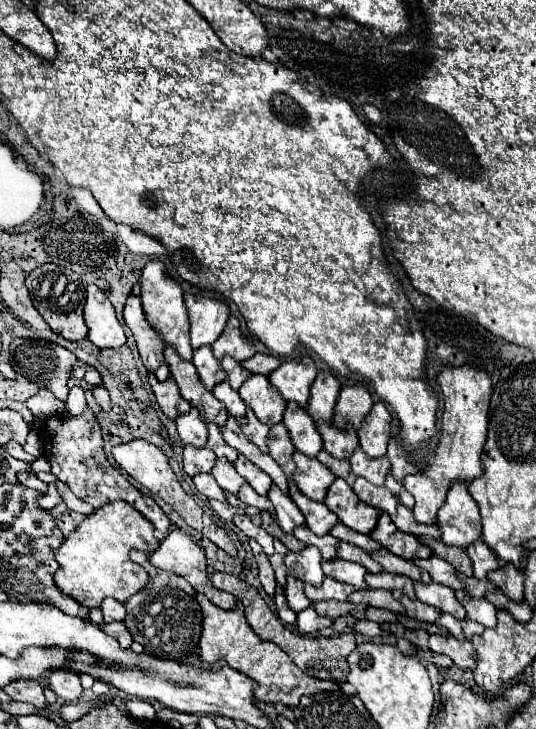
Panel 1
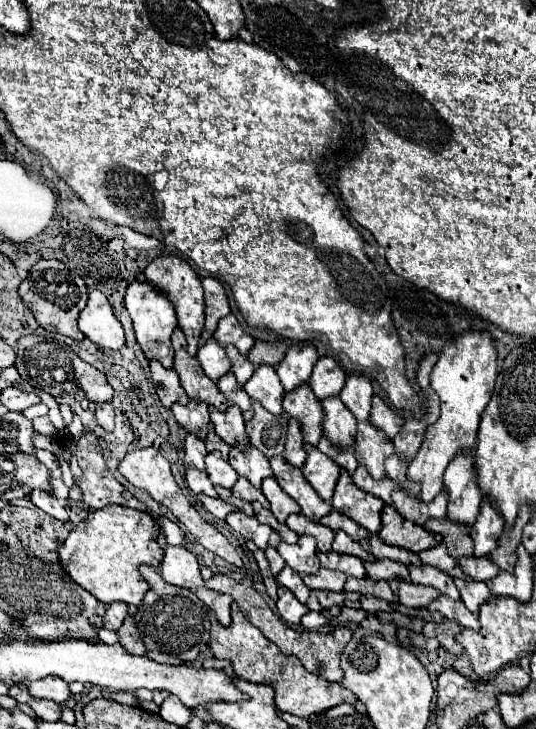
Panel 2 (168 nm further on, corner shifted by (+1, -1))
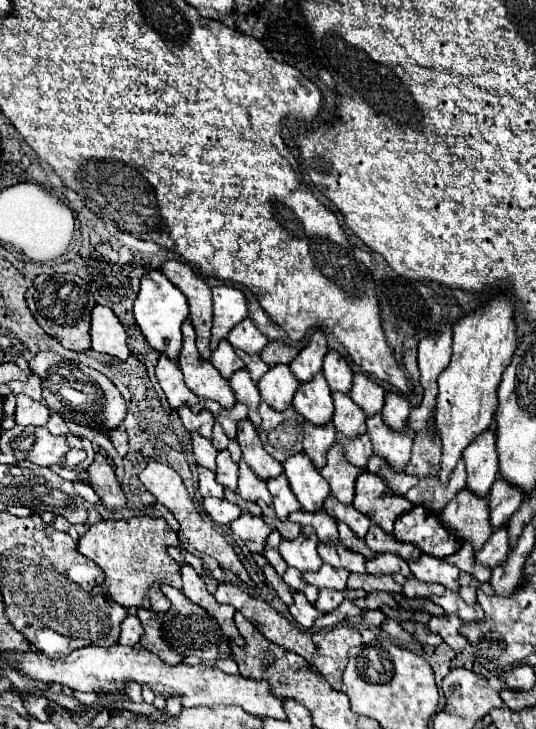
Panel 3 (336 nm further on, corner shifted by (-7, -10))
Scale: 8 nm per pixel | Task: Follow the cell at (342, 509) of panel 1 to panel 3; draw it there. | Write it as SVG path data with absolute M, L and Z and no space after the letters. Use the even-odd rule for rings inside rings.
M363 472L357 480L353 506L367 514L375 524L379 524L389 534L393 532L395 520L413 508L413 504L407 502L407 498L393 494L393 490L389 490L385 478L369 472Z

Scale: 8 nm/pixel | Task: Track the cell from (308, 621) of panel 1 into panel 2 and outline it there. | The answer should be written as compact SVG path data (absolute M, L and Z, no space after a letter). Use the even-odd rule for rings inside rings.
M335 606L325 611L325 613L317 613L317 611L309 611L307 615L303 615L301 619L301 625L305 629L319 629L323 625L329 623L331 617L337 617L341 613L342 606Z

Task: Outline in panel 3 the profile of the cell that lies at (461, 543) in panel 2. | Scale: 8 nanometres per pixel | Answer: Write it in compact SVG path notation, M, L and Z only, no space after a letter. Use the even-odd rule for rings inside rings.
M467 488L457 492L453 502L445 506L445 510L441 512L441 520L461 540L473 542L475 550L481 550L481 546L493 532L489 522L487 498L479 498Z

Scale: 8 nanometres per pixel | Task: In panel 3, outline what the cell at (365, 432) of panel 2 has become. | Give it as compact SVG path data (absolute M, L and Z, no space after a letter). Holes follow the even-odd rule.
M375 414L367 418L367 434L373 442L373 452L381 454L395 470L403 470L407 466L415 434L407 424L401 430L393 430L383 422L381 414Z

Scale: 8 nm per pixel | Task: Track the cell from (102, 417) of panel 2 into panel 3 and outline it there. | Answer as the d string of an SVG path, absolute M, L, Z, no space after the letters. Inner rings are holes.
M121 428L111 430L111 432L109 432L109 440L113 442L115 450L117 450L121 456L125 456L125 454L129 452L129 444L127 444L127 434L125 434L125 430L121 430Z

